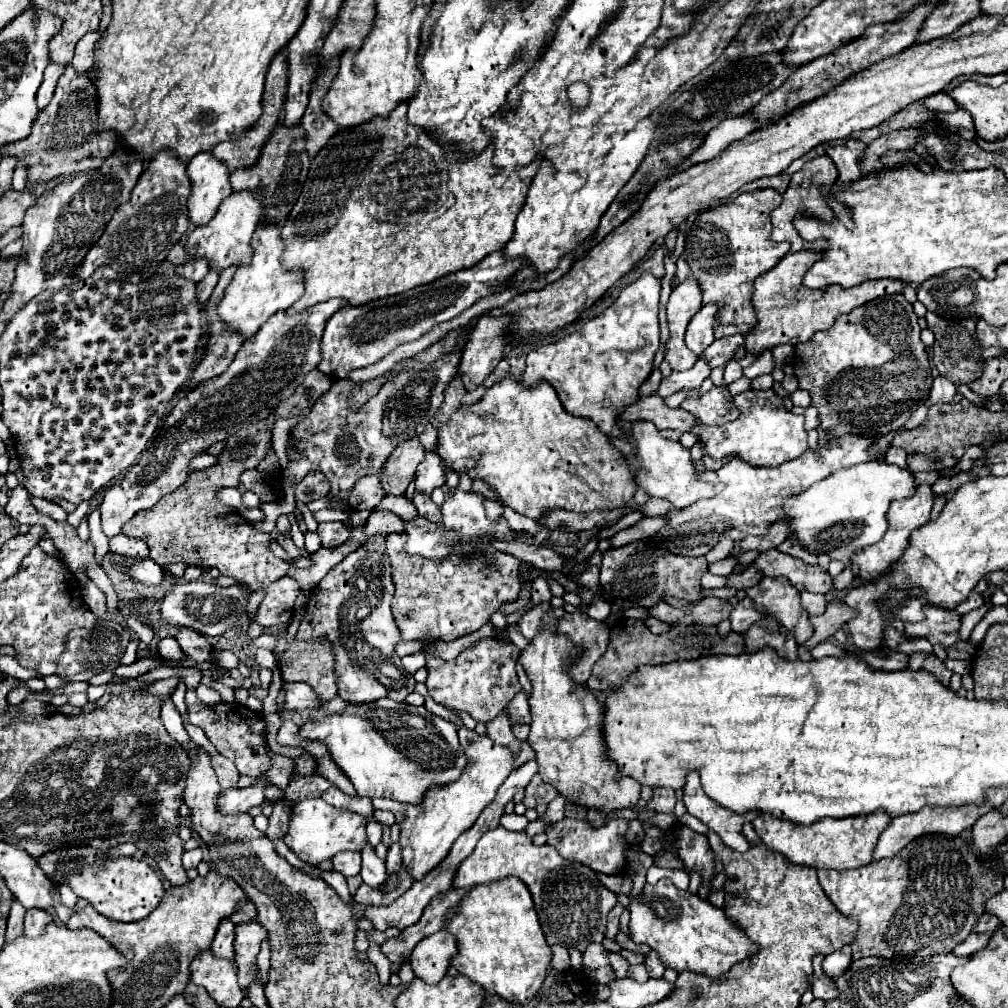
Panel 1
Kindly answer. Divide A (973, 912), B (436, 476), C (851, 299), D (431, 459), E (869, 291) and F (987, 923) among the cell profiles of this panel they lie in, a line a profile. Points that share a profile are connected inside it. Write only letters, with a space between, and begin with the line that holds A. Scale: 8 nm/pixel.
A
B D
C E
F

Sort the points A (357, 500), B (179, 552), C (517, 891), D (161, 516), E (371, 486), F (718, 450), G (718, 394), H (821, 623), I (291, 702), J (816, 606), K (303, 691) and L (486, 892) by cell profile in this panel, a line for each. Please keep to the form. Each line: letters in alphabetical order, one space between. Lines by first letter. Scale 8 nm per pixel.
A E
B D
C L
F
G
H
I K
J

